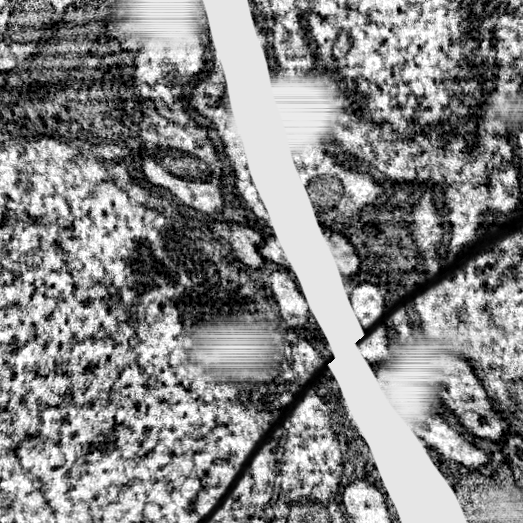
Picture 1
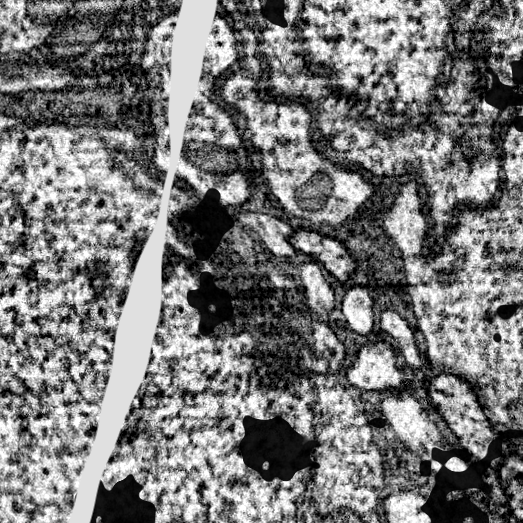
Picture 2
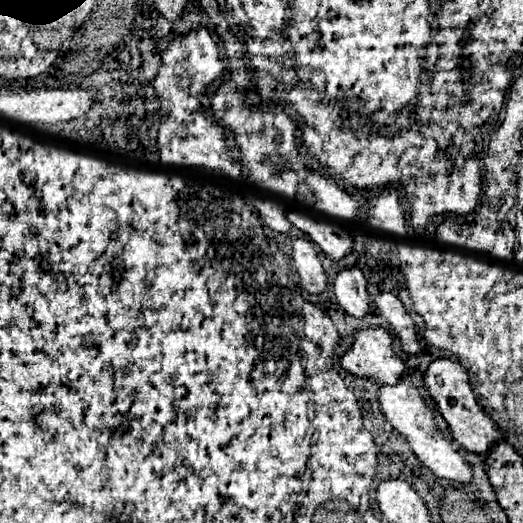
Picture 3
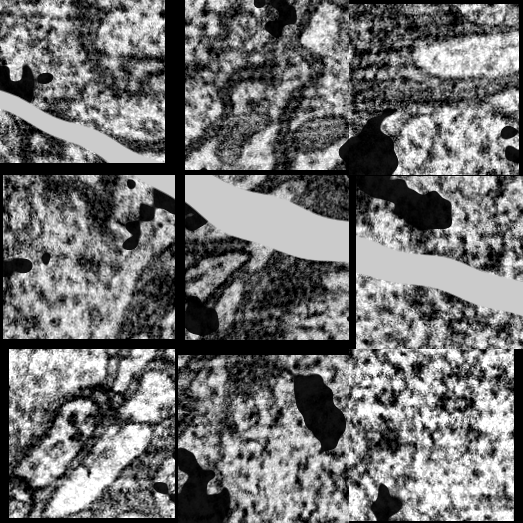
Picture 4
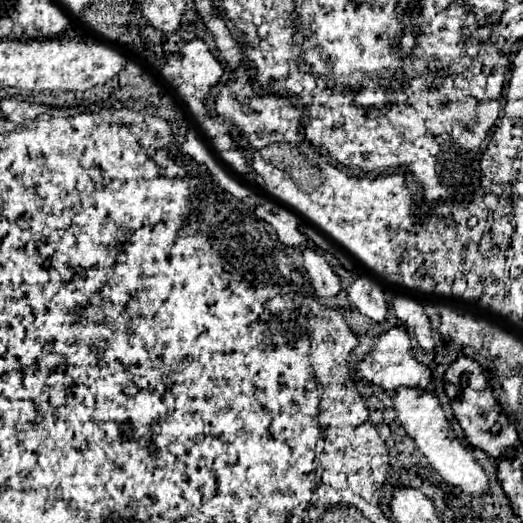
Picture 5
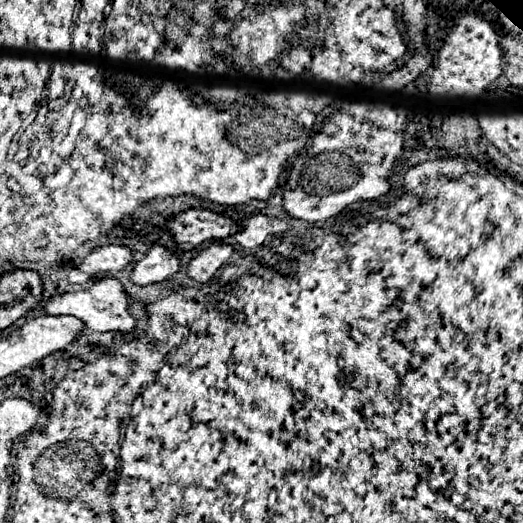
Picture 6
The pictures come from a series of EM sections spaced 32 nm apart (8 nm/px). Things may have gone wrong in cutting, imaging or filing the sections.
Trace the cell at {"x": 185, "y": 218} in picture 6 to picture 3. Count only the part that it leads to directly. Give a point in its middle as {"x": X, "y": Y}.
{"x": 329, "y": 235}

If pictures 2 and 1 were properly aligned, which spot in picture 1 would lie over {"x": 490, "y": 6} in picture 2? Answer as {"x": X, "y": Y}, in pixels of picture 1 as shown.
{"x": 497, "y": 0}

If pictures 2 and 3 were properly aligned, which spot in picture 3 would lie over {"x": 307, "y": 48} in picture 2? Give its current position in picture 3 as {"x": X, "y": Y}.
{"x": 290, "y": 57}

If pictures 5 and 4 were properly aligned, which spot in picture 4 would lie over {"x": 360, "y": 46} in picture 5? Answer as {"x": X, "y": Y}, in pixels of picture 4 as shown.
{"x": 138, "y": 18}

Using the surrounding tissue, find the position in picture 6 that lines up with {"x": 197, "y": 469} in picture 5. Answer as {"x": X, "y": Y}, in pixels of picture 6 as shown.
{"x": 242, "y": 475}

